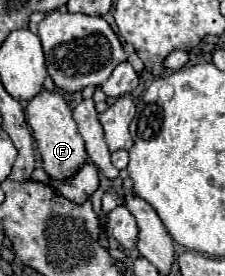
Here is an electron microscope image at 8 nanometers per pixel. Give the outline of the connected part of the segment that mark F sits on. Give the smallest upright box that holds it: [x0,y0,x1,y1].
[26,89,86,179]

